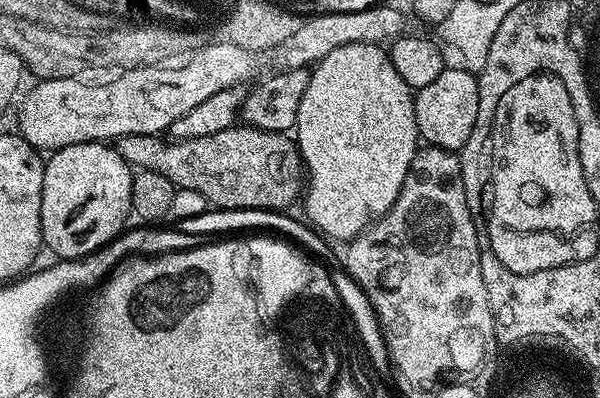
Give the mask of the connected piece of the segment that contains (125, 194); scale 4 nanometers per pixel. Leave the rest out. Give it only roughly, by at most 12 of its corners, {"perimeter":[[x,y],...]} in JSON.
{"perimeter":[[108,142],[57,148],[40,239],[77,260],[125,231],[134,169]]}

